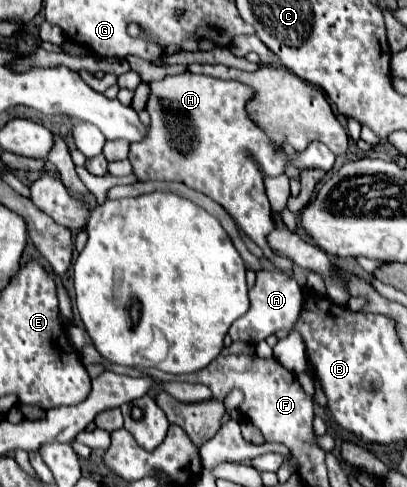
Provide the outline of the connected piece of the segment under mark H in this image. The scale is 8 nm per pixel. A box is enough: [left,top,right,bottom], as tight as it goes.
[129,71,335,253]

